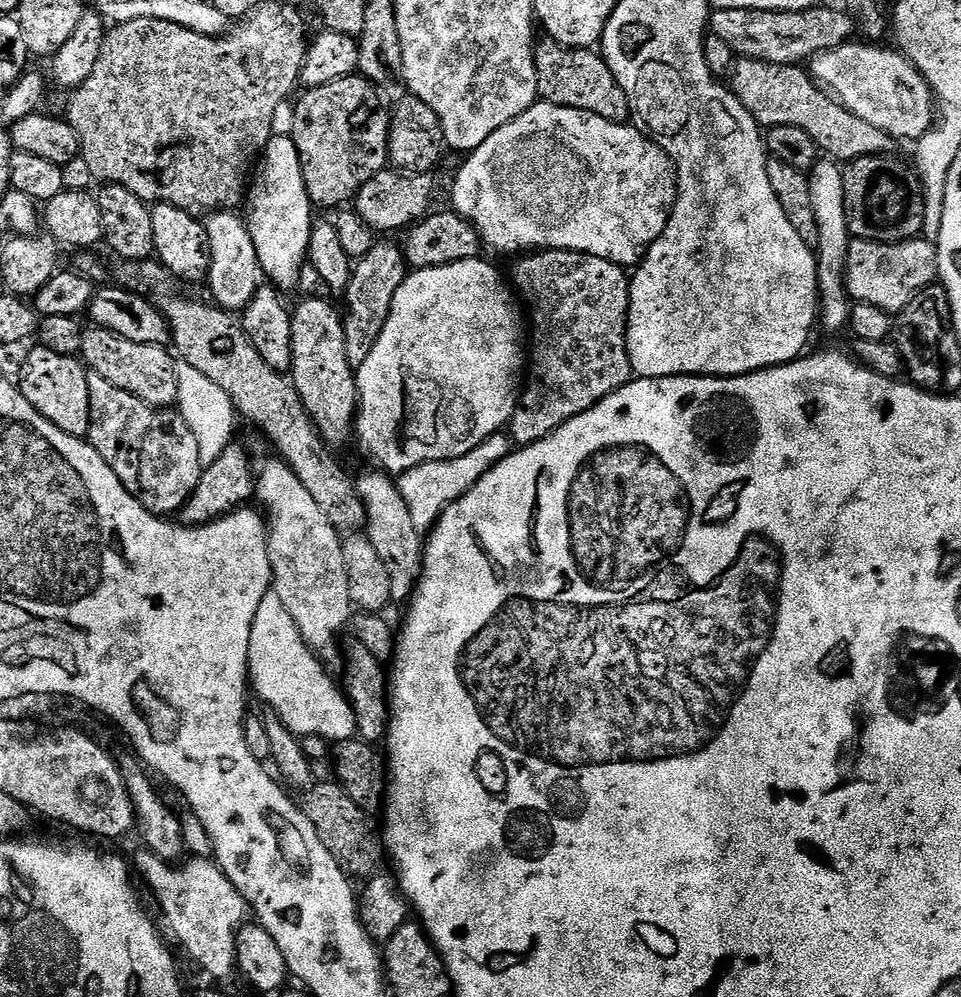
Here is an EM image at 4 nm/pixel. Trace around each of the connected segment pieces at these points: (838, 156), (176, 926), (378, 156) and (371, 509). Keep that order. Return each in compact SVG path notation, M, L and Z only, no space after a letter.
M740 58L733 63L731 80L730 90L736 100L746 106L746 110L761 129L798 126L798 130L806 130L806 134L814 138L821 153L840 162L891 153L893 137L878 130L878 126L870 126L870 122L862 122L858 114L846 110L843 104L817 84L803 67Z
M140 850L136 864L145 882L152 887L164 911L164 920L172 927L177 942L192 955L205 974L216 980L228 980L232 975L237 975L236 939L249 919L250 909L219 864L192 858L183 866L173 866L147 850Z
M359 74L309 88L304 94L296 104L290 135L298 146L302 178L313 205L336 210L347 205L374 174L389 167L390 112L375 86Z
M371 470L364 477L355 481L358 494L365 504L367 512L366 535L378 550L382 562L386 562L386 572L390 574L390 594L393 601L411 601L420 573L424 570L425 537L414 526L414 518L410 518L410 506L400 493L399 483L383 470Z

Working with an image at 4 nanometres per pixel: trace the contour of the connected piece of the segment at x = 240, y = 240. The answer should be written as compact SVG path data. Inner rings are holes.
M221 210L207 217L208 249L212 255L212 265L208 268L206 287L212 291L211 299L225 312L240 314L265 283L266 277L260 269L258 250L254 250L254 238L250 238L247 223L236 215L235 211Z

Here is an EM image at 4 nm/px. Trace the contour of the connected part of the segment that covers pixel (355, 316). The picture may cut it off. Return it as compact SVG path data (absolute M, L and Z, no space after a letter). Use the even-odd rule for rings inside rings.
M378 242L370 250L370 254L355 261L346 293L348 309L343 309L342 312L346 354L354 366L366 362L370 350L374 350L374 342L378 342L378 334L382 334L386 318L390 318L394 294L398 294L398 286L402 286L409 271L410 265L403 251L397 245L395 248L394 245L384 242Z

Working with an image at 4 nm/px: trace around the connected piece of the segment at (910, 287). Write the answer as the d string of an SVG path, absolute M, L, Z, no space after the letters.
M854 238L846 258L848 295L861 304L878 306L887 312L899 314L922 289L937 283L937 266L936 246L931 240L917 238L884 244L880 240Z

